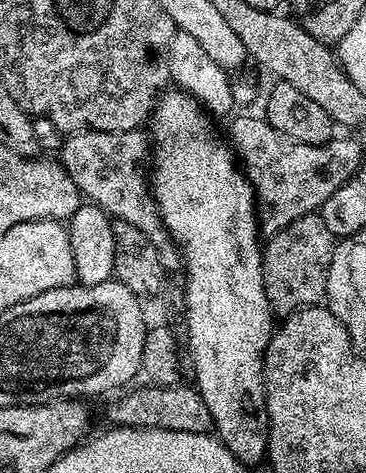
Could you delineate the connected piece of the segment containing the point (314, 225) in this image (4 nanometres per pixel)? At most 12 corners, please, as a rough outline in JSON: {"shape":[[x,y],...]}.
{"shape":[[319,212],[261,250],[272,311],[324,301],[337,238]]}

